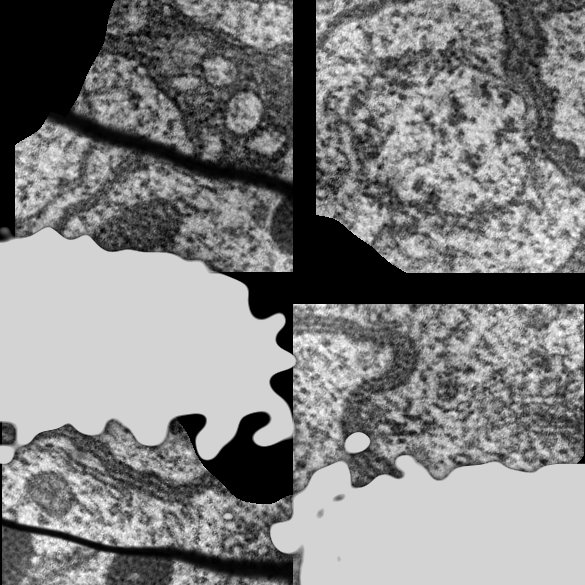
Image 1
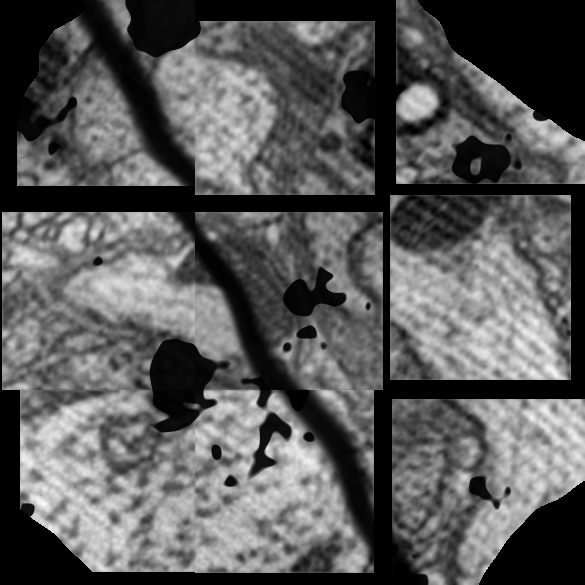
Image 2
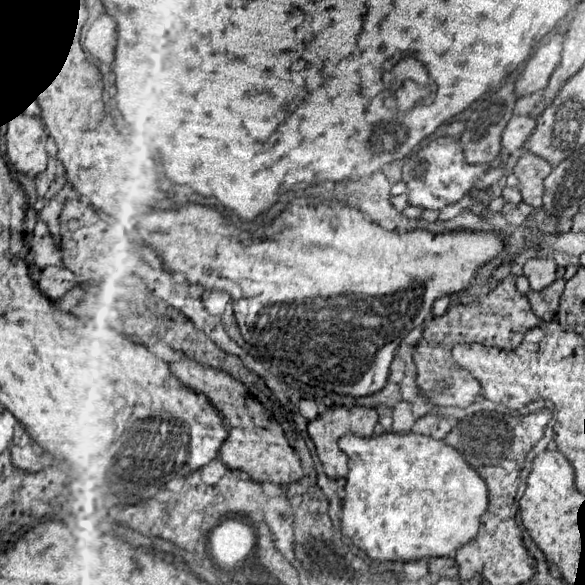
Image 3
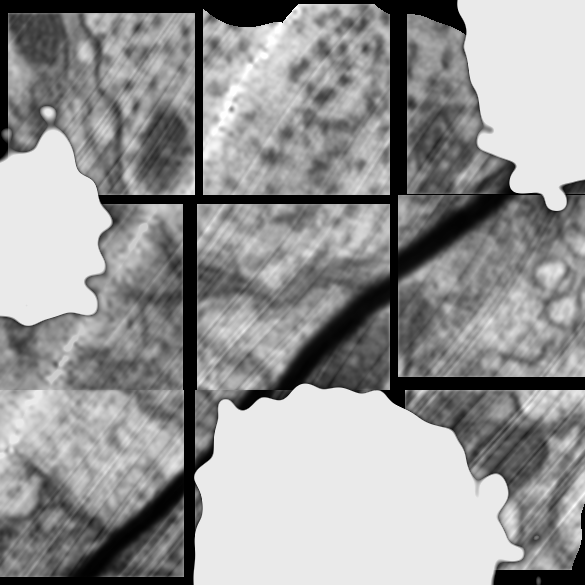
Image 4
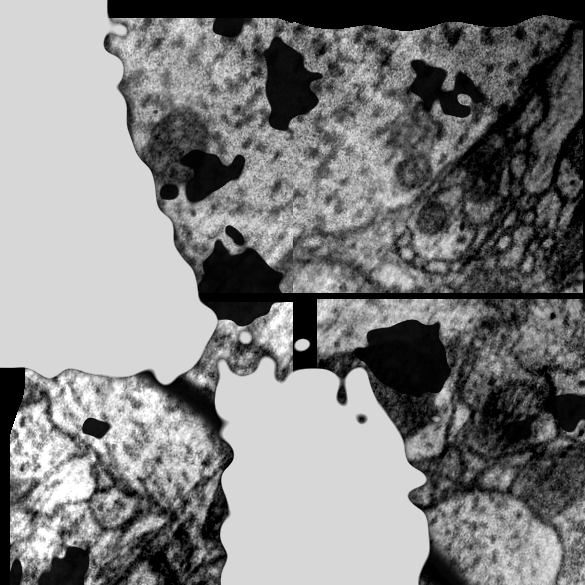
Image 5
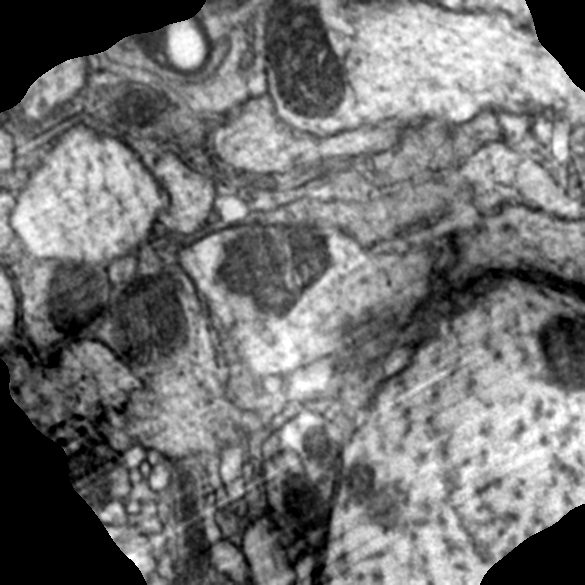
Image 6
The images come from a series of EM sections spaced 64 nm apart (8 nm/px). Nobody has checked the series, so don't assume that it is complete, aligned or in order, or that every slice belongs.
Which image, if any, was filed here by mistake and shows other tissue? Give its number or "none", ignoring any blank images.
1

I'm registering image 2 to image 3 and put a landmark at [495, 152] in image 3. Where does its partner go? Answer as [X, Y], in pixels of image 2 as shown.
[51, 377]

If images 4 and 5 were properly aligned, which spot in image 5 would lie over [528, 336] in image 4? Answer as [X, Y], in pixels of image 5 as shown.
[572, 347]

